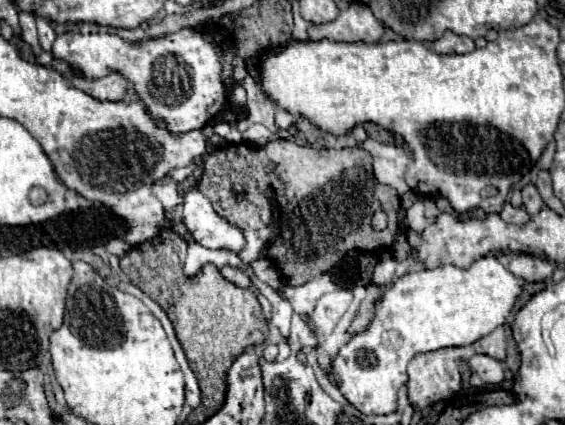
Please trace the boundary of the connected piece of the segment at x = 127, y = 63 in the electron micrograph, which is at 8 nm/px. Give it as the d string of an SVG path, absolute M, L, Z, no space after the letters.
M180 29L164 39L148 39L130 45L112 33L62 33L52 45L52 55L66 59L76 69L84 69L88 77L104 77L116 69L132 81L138 97L144 97L152 117L164 121L174 133L202 129L214 115L224 111L226 85L220 79L220 63L216 45L224 39L218 33L202 33L196 29Z

